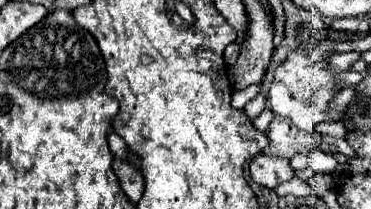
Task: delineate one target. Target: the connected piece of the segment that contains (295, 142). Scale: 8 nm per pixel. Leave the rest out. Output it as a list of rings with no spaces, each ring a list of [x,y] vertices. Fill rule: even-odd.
[[[275,116],[273,122],[269,124],[269,140],[271,144],[263,150],[267,156],[281,156],[281,158],[291,158],[295,154],[307,154],[313,150],[317,144],[317,136],[313,132],[303,132],[297,126],[293,126],[289,120]]]

